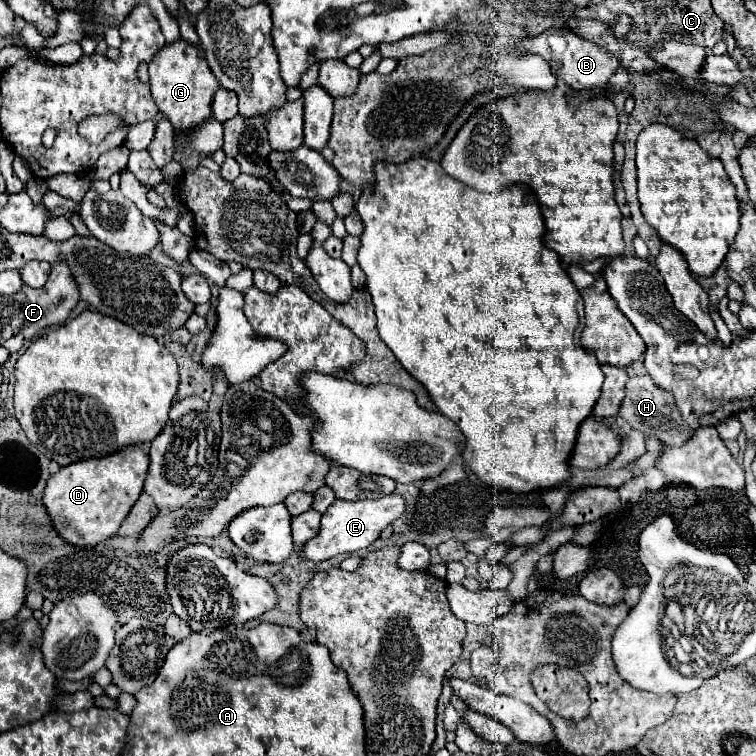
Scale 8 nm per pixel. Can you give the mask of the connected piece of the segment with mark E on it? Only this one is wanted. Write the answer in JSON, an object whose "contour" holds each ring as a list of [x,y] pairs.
{"contour":[[[395,494],[383,496],[379,500],[367,500],[367,502],[335,500],[321,516],[319,534],[311,538],[311,542],[307,542],[299,554],[309,562],[323,562],[337,554],[349,554],[349,552],[357,552],[359,548],[367,548],[379,538],[381,530],[389,526],[393,520],[397,520],[403,512],[405,512],[405,502]]]}

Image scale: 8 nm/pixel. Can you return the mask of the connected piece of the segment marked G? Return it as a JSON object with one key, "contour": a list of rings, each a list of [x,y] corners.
{"contour":[[[177,40],[173,44],[163,46],[151,58],[149,86],[159,112],[173,124],[175,132],[183,132],[193,130],[195,126],[201,126],[205,118],[211,118],[211,102],[215,90],[219,88],[219,82],[211,74],[207,62],[197,56],[197,48],[187,44],[185,40]]]}

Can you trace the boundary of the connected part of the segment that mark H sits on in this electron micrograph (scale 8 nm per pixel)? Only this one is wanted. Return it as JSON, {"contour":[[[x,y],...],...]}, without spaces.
{"contour":[[[631,376],[625,392],[627,394],[625,394],[625,400],[621,404],[619,416],[631,428],[641,430],[645,436],[653,434],[653,436],[661,438],[663,442],[667,442],[669,446],[683,446],[691,438],[691,428],[681,418],[679,410],[675,406],[675,398],[671,398],[671,394],[667,394],[665,390],[659,390],[659,386],[655,386],[651,376]]]}

